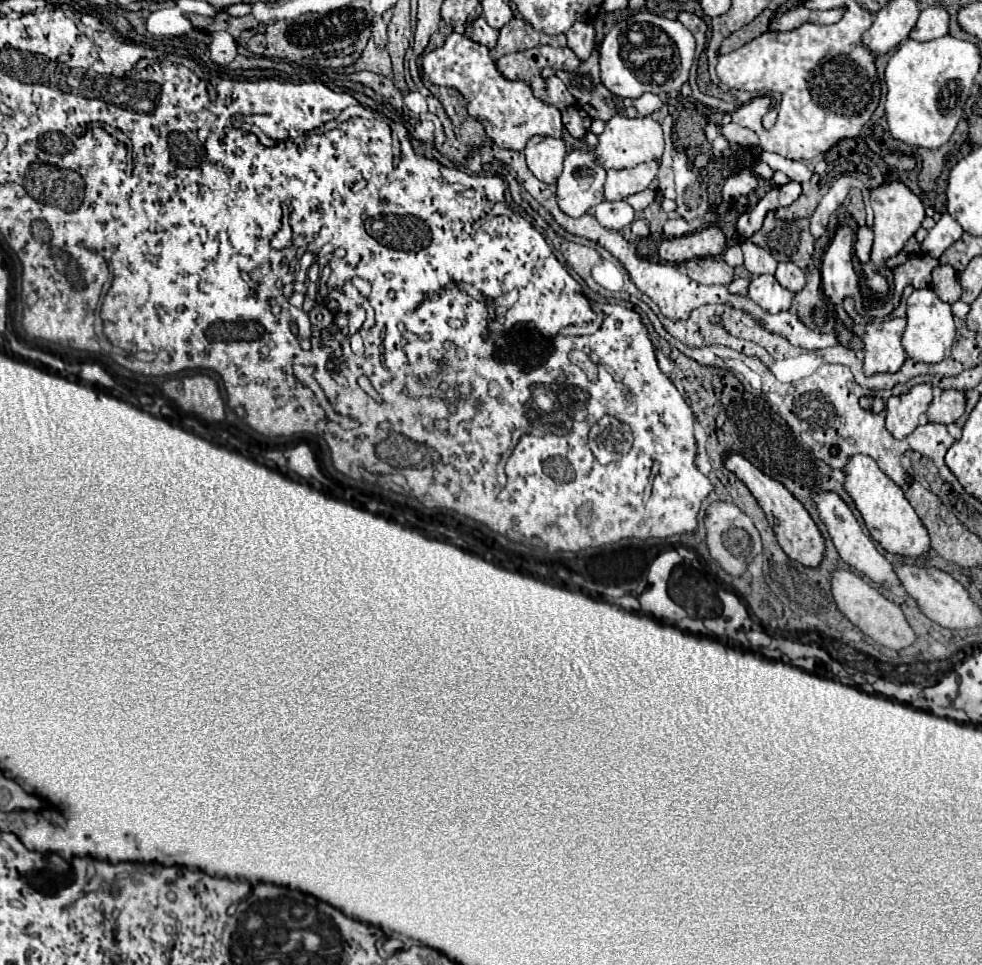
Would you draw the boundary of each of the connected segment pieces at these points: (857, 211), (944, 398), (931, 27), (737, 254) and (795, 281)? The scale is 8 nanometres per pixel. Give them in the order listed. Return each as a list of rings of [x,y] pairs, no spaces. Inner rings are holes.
[[[851,189],[849,201],[847,201],[847,211],[855,217],[855,221],[859,225],[865,225],[865,207],[863,207],[863,199],[861,199],[859,189]]]
[[[945,389],[941,395],[931,401],[927,409],[927,417],[933,423],[955,423],[965,413],[965,393],[957,389]]]
[[[927,7],[921,11],[915,29],[911,31],[911,39],[931,41],[949,33],[949,13],[943,7]]]
[[[741,245],[727,247],[727,249],[725,249],[725,253],[723,253],[723,259],[725,259],[731,267],[743,265],[743,251],[741,251]]]
[[[783,261],[783,263],[779,263],[779,267],[777,267],[775,279],[777,279],[783,287],[787,287],[789,291],[797,293],[797,291],[803,289],[803,285],[805,285],[805,271],[799,269],[793,261]]]

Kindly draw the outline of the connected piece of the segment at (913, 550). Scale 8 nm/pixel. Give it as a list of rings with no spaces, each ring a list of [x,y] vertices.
[[[851,455],[847,465],[843,467],[845,473],[845,489],[855,501],[857,511],[861,513],[871,537],[881,543],[881,547],[889,553],[897,555],[911,555],[921,557],[929,553],[929,535],[927,529],[921,525],[921,519],[909,505],[903,495],[903,489],[895,485],[867,455]]]

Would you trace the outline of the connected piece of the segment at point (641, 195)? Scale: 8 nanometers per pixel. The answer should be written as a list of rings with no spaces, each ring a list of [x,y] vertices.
[[[645,189],[645,191],[639,191],[639,193],[629,195],[629,197],[627,197],[627,203],[629,203],[635,211],[641,211],[641,209],[645,209],[645,207],[651,203],[651,199],[655,199],[655,191]]]

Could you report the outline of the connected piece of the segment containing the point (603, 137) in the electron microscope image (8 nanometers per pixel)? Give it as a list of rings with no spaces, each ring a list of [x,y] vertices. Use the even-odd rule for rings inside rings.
[[[615,115],[607,121],[605,131],[599,135],[599,145],[595,147],[597,163],[601,163],[605,169],[623,169],[623,167],[635,167],[645,161],[659,161],[663,155],[663,129],[661,123],[655,121],[651,115],[645,117],[623,117]]]

